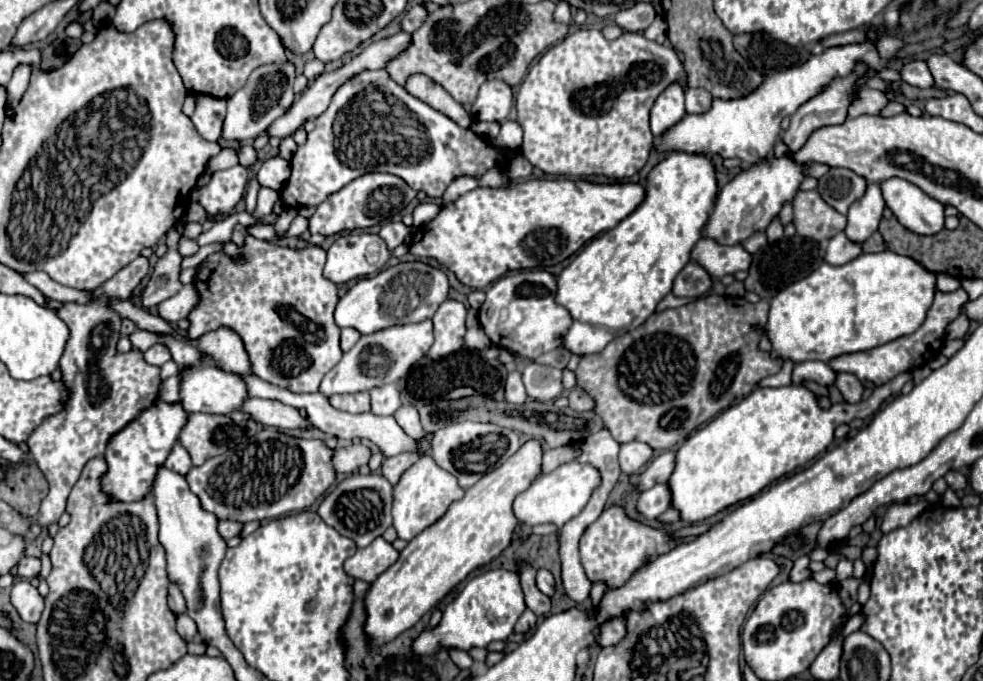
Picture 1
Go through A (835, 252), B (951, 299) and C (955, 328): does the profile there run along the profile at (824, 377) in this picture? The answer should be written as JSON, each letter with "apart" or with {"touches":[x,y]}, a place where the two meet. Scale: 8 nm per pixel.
{"A":"apart","B":{"touches":[832,368]},"C":"apart"}

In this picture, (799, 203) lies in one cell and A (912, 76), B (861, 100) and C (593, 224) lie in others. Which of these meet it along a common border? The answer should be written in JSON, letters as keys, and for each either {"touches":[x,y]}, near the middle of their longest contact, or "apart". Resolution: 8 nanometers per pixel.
{"A":"apart","B":"apart","C":"apart"}

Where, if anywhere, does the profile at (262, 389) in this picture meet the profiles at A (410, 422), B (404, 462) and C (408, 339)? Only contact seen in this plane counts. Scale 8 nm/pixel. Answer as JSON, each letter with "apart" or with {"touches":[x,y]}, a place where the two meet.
{"A":{"touches":[404,430]},"B":{"touches":[402,452]},"C":{"touches":[323,394]}}

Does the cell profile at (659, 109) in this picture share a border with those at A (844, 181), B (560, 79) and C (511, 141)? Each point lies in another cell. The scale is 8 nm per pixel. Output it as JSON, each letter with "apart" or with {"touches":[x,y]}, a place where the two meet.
{"A":"apart","B":{"touches":[654,101]},"C":"apart"}

